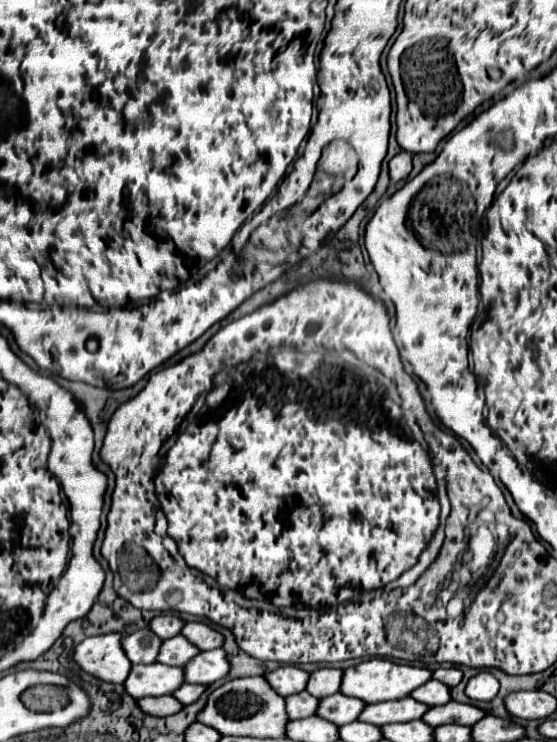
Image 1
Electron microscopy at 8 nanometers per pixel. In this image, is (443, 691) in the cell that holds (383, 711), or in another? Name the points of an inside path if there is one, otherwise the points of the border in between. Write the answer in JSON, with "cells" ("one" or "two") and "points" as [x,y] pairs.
{"cells":"two","points":[[409,697],[418,700],[420,703],[427,704],[427,706],[430,707]]}

